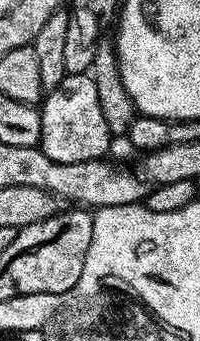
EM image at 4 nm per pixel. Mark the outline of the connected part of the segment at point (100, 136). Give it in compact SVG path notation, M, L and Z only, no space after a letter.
M90 72L69 73L57 83L55 89L50 90L44 96L39 109L40 115L40 139L38 144L43 153L49 155L57 163L85 163L97 161L108 156L107 153L113 144L113 138L109 127L105 127L105 118L101 111L101 102L97 99L97 87L93 83Z

